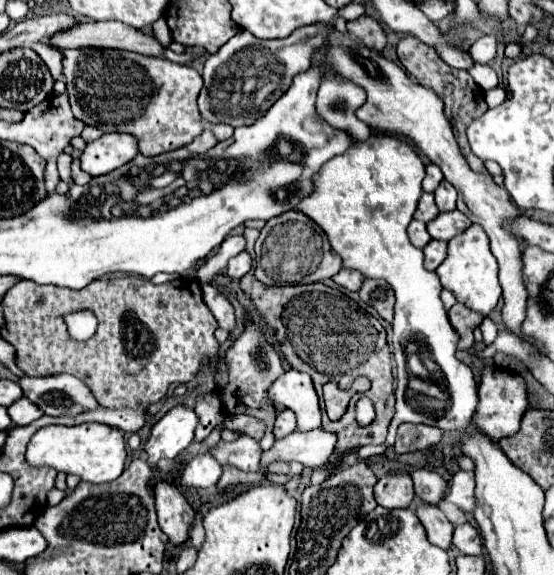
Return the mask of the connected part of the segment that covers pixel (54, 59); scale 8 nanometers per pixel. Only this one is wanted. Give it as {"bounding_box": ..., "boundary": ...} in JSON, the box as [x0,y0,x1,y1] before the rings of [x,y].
{"bounding_box":[32,42,64,81],"boundary":[[[40,42],[34,43],[32,49],[34,49],[34,51],[42,57],[42,61],[48,65],[48,69],[50,69],[54,81],[64,79],[64,73],[62,73],[62,61],[64,61],[64,55],[62,55],[62,53],[58,53],[58,51],[54,51],[54,49],[50,49],[50,47],[46,47],[44,43]]]}

